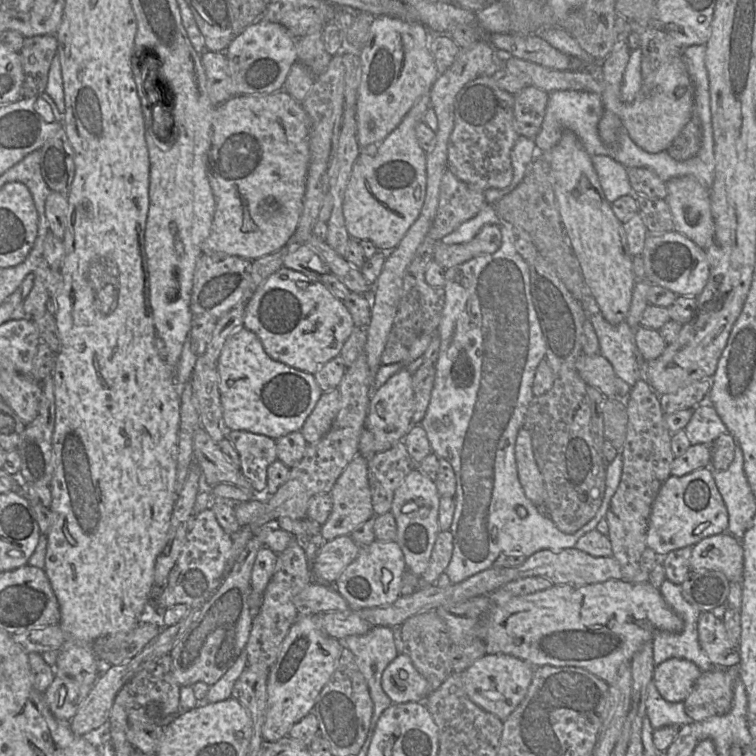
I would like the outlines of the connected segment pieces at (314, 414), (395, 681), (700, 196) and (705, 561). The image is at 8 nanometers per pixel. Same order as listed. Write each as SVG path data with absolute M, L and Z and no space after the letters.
M338 388L322 393L300 430L308 444L318 442L327 434L339 412L339 408L340 393Z
M400 654L383 671L381 687L394 704L424 702L428 683L413 666L410 658Z
M693 176L672 178L666 186L666 202L671 210L674 231L707 249L714 234L710 189Z
M728 532L702 539L692 547L690 568L720 571L729 582L741 583L743 576L741 541Z

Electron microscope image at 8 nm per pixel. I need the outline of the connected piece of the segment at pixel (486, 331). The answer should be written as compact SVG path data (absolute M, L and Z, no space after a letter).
M491 204L484 206L475 217L462 223L439 242L446 245L468 243L484 225L499 223L502 242L496 252L480 255L445 271L445 303L437 329L441 339L440 351L435 364L431 398L420 423L427 433L432 452L451 464L456 477L455 511L449 529L454 548L444 572L452 584L493 567L499 555L509 553L504 544L505 527L516 528L519 521L517 506L525 509L535 506L525 495L519 481L515 459L517 435L534 398L532 385L535 372L546 353L531 296L529 264L516 251L513 225L501 220Z

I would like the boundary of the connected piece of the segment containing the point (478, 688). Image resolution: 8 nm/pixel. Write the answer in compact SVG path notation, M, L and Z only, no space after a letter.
M505 654L484 655L461 674L464 691L470 701L501 721L506 720L523 701L532 677L533 667L530 664Z

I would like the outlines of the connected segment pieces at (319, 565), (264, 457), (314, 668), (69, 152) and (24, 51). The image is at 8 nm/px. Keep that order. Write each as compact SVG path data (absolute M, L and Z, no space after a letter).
M350 535L339 536L325 542L317 551L311 566L314 582L334 585L336 580L360 554Z
M231 431L228 439L237 450L240 456L240 470L252 484L255 493L266 493L267 469L277 460L277 440L262 434L255 434L248 431Z
M302 613L289 629L279 654L270 668L267 680L267 709L262 726L262 739L275 742L288 736L291 727L309 714L322 688L333 675L342 651L342 642L327 636L315 623L314 616Z
M63 127L39 149L41 174L48 188L67 195L74 177L73 149Z
M55 36L24 38L19 52L24 80L21 98L38 96L45 91L51 62L57 53Z

